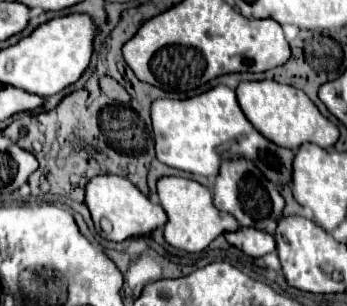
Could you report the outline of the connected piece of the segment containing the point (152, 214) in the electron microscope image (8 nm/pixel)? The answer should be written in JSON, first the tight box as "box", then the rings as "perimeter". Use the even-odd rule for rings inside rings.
{"box":[86,175,166,241],"perimeter":[[[98,175],[92,179],[92,187],[86,187],[86,205],[92,211],[92,219],[96,225],[96,231],[104,239],[110,241],[126,241],[132,237],[150,235],[152,231],[166,225],[166,211],[160,205],[152,205],[146,195],[140,193],[138,187],[134,187],[126,177],[118,175]],[[106,225],[106,227],[104,227]]]}

